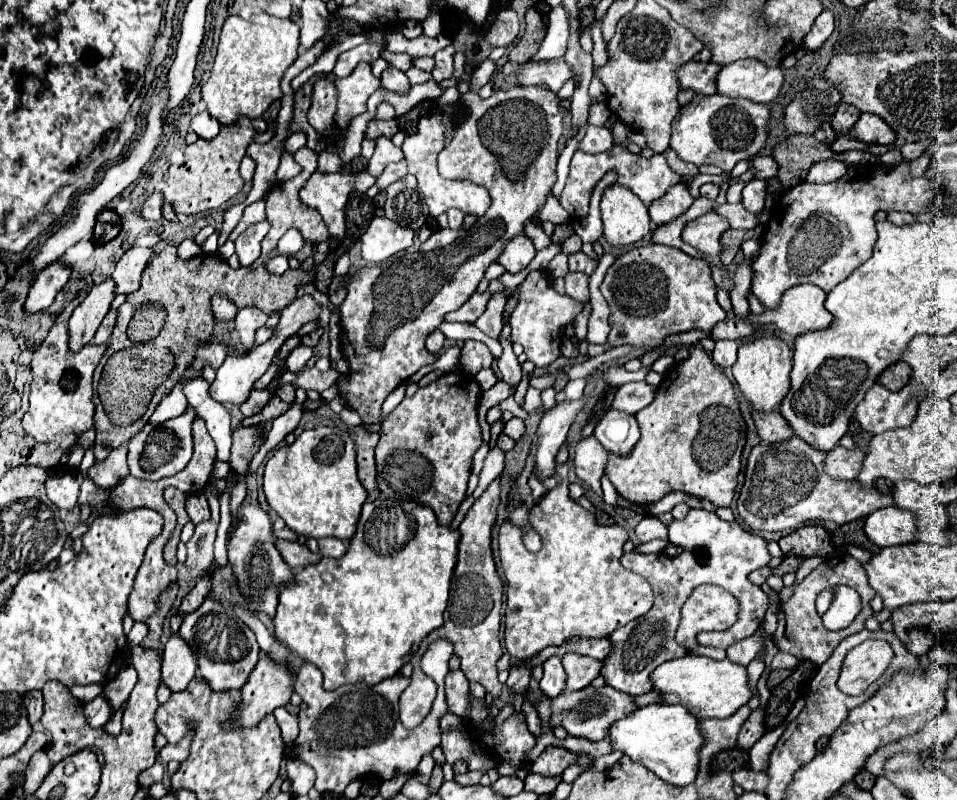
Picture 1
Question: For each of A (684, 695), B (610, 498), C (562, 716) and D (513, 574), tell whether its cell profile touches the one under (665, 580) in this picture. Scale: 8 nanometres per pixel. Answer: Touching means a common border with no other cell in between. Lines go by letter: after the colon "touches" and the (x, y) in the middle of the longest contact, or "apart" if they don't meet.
A: touches (662, 663)
B: apart
C: touches (619, 690)
D: touches (649, 585)

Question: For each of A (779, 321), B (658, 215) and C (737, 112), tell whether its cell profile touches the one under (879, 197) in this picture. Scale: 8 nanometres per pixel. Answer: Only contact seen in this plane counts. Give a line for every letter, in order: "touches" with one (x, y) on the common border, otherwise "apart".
A: touches (797, 285)
B: apart
C: apart

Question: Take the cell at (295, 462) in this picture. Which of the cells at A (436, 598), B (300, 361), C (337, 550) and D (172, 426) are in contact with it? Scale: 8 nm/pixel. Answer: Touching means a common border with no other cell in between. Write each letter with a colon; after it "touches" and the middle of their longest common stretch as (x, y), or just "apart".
A: touches (357, 520)
B: apart
C: touches (333, 537)
D: apart

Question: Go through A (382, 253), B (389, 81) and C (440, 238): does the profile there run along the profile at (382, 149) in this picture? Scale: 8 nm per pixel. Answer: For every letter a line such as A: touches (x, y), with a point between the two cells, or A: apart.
A: apart
B: apart
C: apart

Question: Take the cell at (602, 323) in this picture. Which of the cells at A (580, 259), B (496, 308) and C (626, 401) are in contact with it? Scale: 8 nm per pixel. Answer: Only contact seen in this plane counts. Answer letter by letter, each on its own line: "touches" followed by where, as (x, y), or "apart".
A: touches (595, 268)
B: apart
C: apart

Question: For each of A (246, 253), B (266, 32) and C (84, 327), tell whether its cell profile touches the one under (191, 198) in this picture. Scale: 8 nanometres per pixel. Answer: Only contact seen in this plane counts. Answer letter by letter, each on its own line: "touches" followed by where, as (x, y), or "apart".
A: apart
B: touches (237, 119)
C: apart

